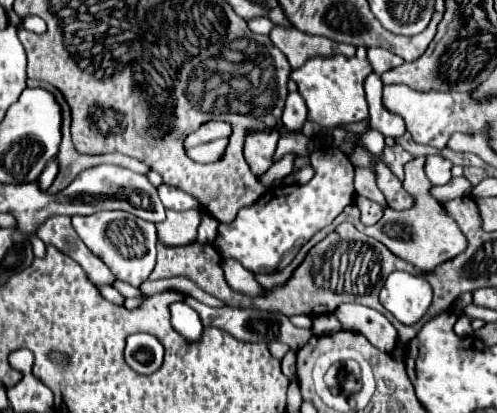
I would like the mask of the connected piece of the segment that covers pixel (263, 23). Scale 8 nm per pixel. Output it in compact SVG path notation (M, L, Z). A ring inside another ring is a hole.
M269 16L251 18L251 20L247 20L247 24L249 24L249 28L251 28L253 32L257 32L257 34L269 34L271 28L273 28L273 22L269 20Z

